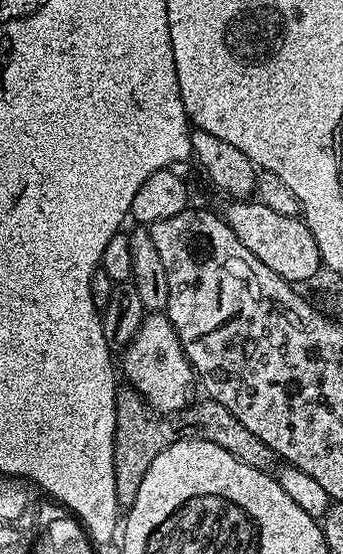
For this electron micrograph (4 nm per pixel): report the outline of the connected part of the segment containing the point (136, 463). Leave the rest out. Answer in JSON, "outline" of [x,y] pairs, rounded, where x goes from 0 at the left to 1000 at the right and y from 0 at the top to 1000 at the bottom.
{"outline":[[[347,697],[335,702],[335,803],[329,805],[329,838],[335,868],[341,870],[341,906],[350,919],[367,921],[388,913],[399,899],[399,884],[411,884],[411,868],[446,841],[446,827],[469,819],[469,812],[493,812],[522,794],[606,794],[644,812],[668,812],[679,827],[714,834],[714,841],[738,841],[770,848],[805,836],[808,825],[738,776],[723,776],[694,755],[630,722],[592,718],[583,729],[560,727],[519,747],[464,747],[429,731],[411,709],[379,697]]]}

